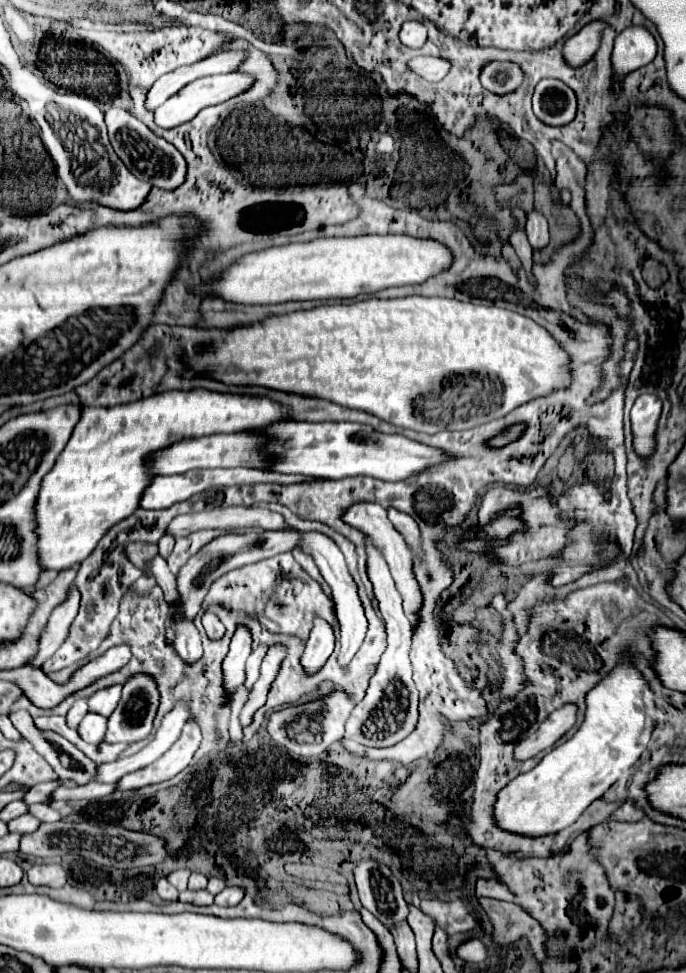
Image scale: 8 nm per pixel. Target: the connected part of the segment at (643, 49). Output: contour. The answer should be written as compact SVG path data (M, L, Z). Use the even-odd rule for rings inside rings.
M629 27L629 29L621 31L615 37L615 49L611 55L613 77L615 77L613 81L617 81L617 83L613 83L615 85L613 91L621 89L621 81L629 73L651 63L655 59L655 53L657 53L657 43L647 29Z

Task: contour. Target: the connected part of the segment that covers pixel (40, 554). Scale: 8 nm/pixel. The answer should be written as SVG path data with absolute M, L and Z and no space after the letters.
M207 389L193 391L169 391L159 393L141 401L115 407L83 407L81 419L75 425L69 443L57 457L53 469L43 477L41 489L35 501L35 529L37 535L37 559L41 569L63 571L79 565L95 549L97 541L113 527L117 521L129 517L137 509L137 497L141 489L153 479L147 471L145 459L149 453L179 441L181 437L201 437L213 433L237 433L245 429L255 429L267 423L287 421L285 407L277 407L267 397L247 397L231 393L213 393Z

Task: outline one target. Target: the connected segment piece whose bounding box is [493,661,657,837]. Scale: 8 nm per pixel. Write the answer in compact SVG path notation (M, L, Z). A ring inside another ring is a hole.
M623 661L601 685L589 691L585 721L579 731L547 753L535 769L521 773L497 793L493 805L495 825L523 837L553 835L573 825L641 757L647 749L655 719L653 693L645 687L637 669L629 661Z

